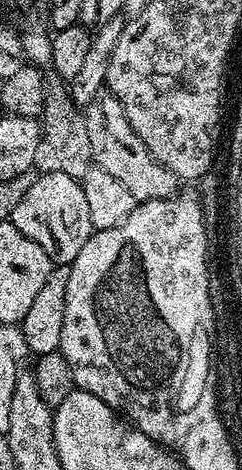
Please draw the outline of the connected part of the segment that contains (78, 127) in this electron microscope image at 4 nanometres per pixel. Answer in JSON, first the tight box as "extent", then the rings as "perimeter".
{"extent":[33,77,93,179],"perimeter":[[[51,77],[43,91],[43,106],[40,115],[42,134],[38,138],[33,167],[41,173],[60,171],[81,179],[91,169],[93,158],[86,130],[86,119],[77,103],[70,98],[67,85],[58,77]]]}

